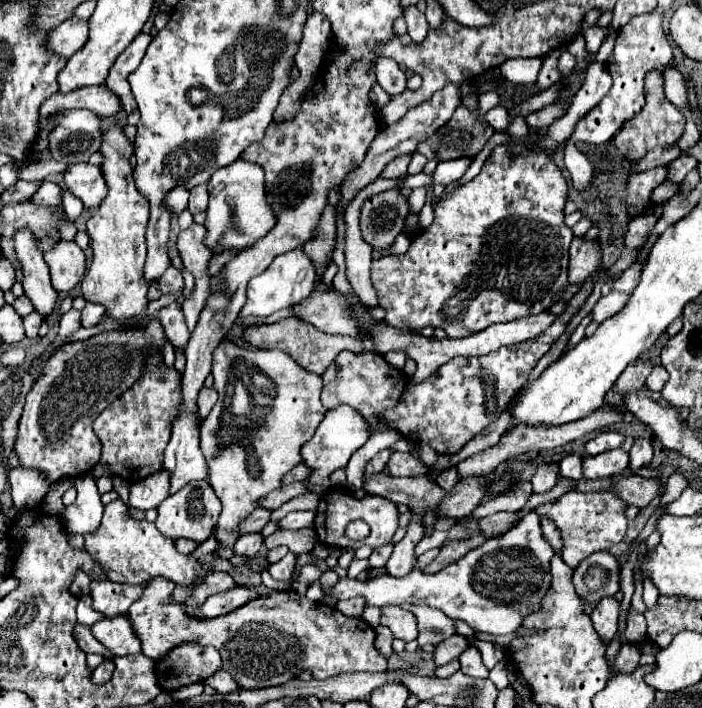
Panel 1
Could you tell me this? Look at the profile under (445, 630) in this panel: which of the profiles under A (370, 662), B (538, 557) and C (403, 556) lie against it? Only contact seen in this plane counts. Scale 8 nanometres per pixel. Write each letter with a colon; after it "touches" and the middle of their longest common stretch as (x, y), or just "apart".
A: apart
B: touches (430, 607)
C: apart

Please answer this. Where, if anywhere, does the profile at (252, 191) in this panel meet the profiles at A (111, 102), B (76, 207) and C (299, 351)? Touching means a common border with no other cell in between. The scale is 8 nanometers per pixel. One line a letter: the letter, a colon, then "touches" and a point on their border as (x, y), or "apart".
A: apart
B: apart
C: apart

